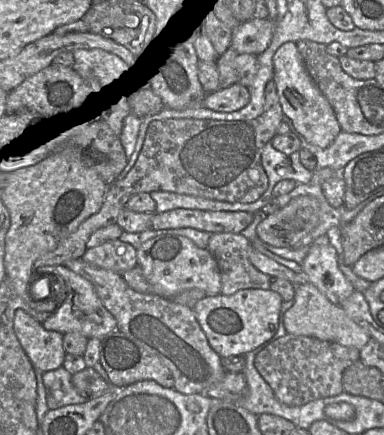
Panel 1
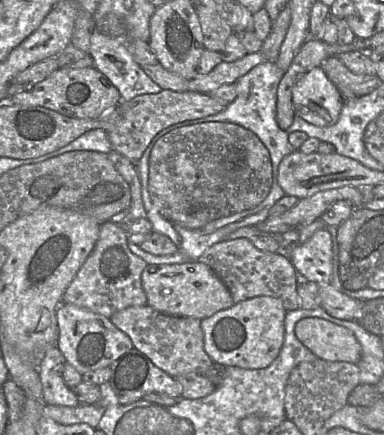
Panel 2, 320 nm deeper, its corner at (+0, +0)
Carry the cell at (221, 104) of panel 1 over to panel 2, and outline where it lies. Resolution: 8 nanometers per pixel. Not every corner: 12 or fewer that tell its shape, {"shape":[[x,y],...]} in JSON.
{"shape":[[162,89],[119,104],[112,150],[137,165],[160,131],[217,114],[209,93]]}

